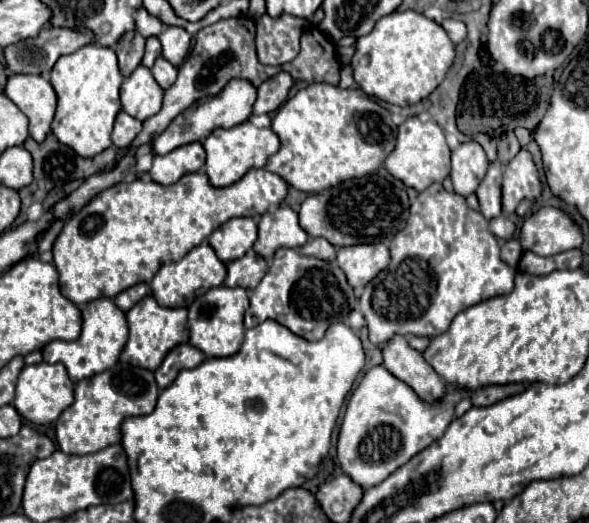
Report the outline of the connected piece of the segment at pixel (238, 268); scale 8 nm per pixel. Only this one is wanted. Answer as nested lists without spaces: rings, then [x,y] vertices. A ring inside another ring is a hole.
[[[255,251],[245,253],[241,259],[227,264],[227,275],[224,284],[228,287],[243,287],[243,289],[255,289],[257,281],[265,277],[267,263],[263,257],[259,257]]]

